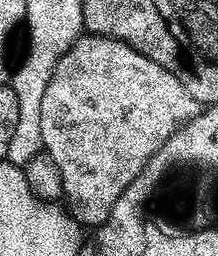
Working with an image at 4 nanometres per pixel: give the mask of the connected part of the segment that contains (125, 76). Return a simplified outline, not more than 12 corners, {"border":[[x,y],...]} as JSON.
{"border":[[84,33],[41,96],[43,150],[84,228],[200,102]]}

